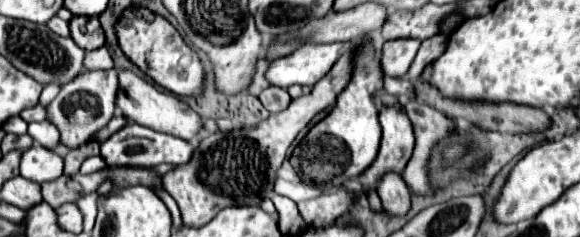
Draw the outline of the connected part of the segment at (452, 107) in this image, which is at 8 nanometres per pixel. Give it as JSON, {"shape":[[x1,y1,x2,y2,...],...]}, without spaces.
{"shape":[[430,66,424,70,422,74,422,82,416,86,418,98,422,98,426,104,434,106,440,112,446,112,450,116,462,116,466,120,470,120,472,124,476,124,482,130,494,130,494,132,502,132,502,134,530,134,530,132,544,132,550,128,552,120,544,110,530,110,526,106,518,106,518,104,502,104,502,106,486,106,480,102,474,102,474,106,466,106,466,102,446,102,446,98,438,96,436,90,432,90,428,86,428,76,430,76]]}

